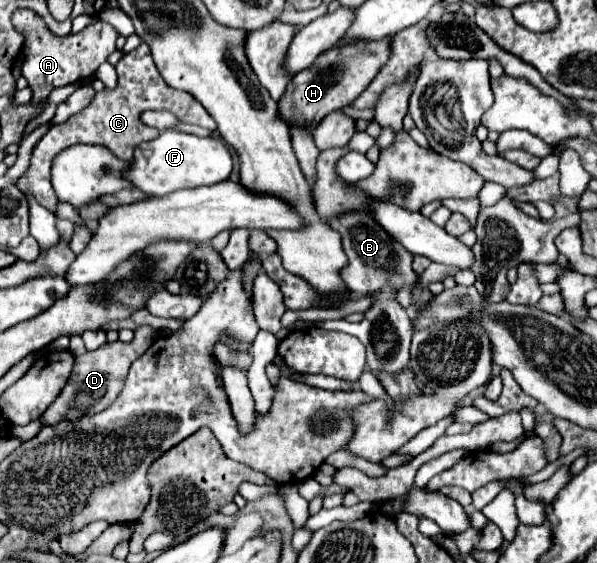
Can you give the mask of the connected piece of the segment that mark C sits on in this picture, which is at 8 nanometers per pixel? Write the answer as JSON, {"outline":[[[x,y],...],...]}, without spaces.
{"outline":[[[140,44],[136,50],[124,54],[124,58],[116,64],[116,72],[118,72],[118,84],[116,88],[104,88],[102,92],[96,92],[96,96],[92,98],[90,106],[84,108],[82,112],[78,112],[76,116],[68,118],[62,124],[54,124],[50,128],[50,132],[38,142],[38,146],[32,152],[32,160],[30,160],[30,168],[28,172],[22,176],[20,186],[24,188],[32,188],[32,194],[38,196],[40,204],[44,208],[50,208],[50,212],[56,210],[58,206],[58,196],[50,184],[50,168],[52,168],[52,160],[66,148],[76,146],[76,144],[102,144],[106,148],[110,148],[118,158],[132,162],[134,158],[134,150],[142,144],[142,142],[150,142],[158,136],[158,132],[154,128],[148,128],[146,124],[142,124],[140,114],[144,110],[168,110],[178,118],[186,118],[186,124],[198,124],[202,128],[208,130],[216,130],[216,122],[212,120],[212,116],[204,110],[204,106],[200,102],[196,102],[192,96],[170,88],[162,76],[158,74],[152,56],[150,56],[150,48],[148,44]]]}

